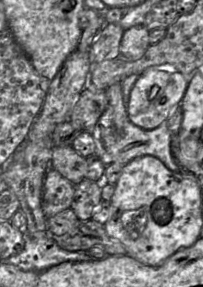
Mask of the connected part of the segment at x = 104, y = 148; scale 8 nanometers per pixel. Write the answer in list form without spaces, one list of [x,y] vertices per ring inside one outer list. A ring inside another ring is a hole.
[[[107,104],[102,115],[93,127],[91,134],[95,142],[95,154],[105,166],[113,162],[126,164],[136,157],[150,155],[157,157],[171,171],[178,172],[180,169],[173,159],[171,151],[172,134],[169,131],[167,122],[163,122],[155,129],[145,130],[128,120],[122,128],[117,128],[114,124],[113,108]]]

